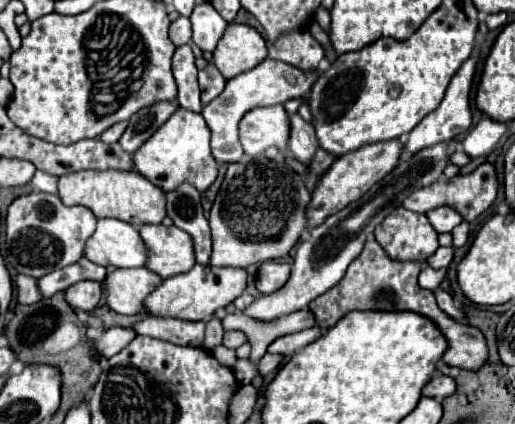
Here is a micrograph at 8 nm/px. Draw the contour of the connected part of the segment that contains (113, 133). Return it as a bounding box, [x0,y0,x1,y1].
[99,121,127,143]

